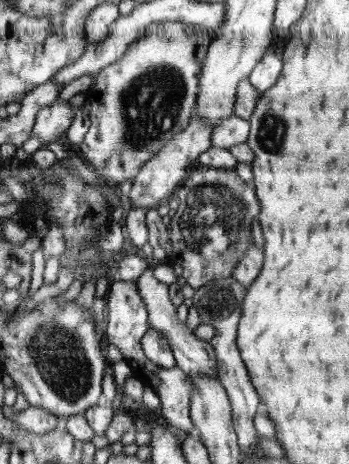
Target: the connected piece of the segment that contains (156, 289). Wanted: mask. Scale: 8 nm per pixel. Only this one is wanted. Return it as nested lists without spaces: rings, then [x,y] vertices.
[[[148,270],[139,276],[135,283],[148,310],[149,329],[159,330],[163,336],[167,337],[171,350],[176,358],[176,366],[190,377],[212,376],[212,378],[218,378],[216,352],[213,345],[208,341],[197,338],[186,324],[181,323],[177,319],[176,307],[171,303],[171,299],[169,299],[169,285],[157,280],[155,275]]]

